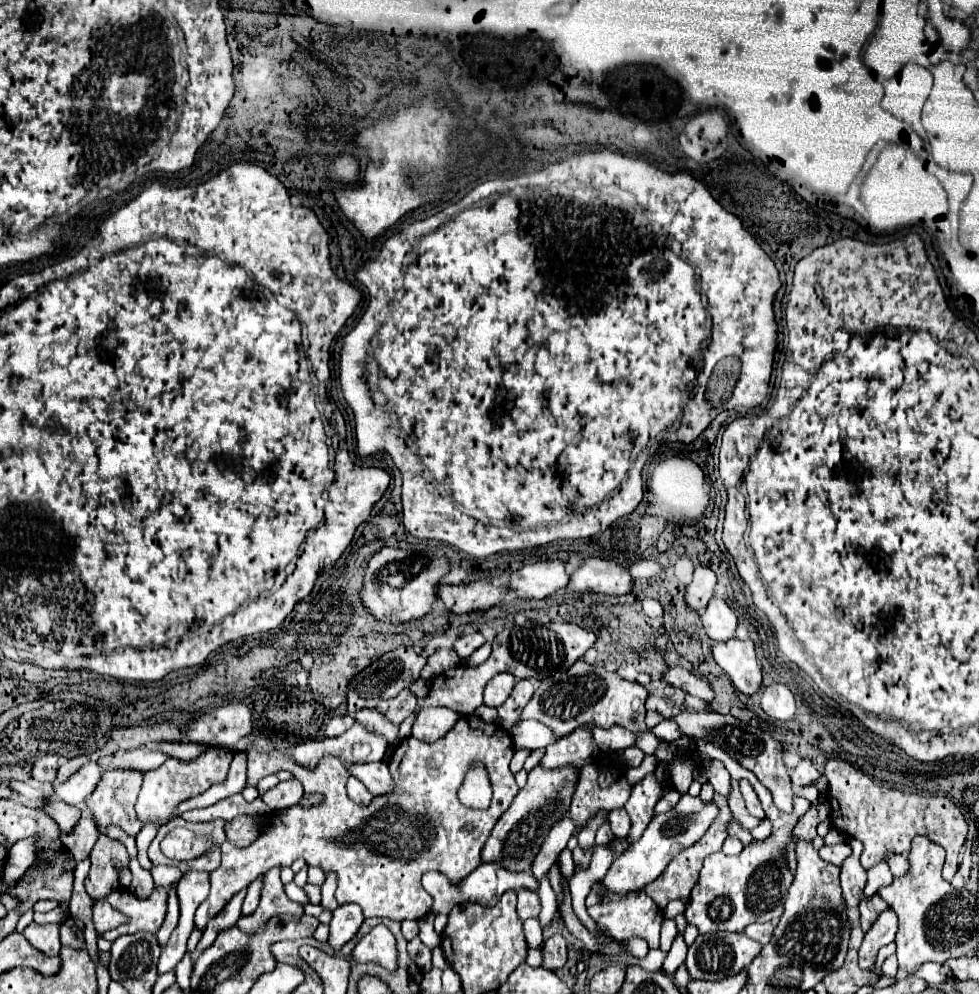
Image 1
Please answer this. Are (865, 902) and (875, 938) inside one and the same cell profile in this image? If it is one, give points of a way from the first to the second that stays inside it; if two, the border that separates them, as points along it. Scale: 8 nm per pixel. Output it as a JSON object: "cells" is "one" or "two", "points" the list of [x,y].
{"cells":"two","points":[[865,932],[868,932],[871,929],[872,923],[874,923],[874,921],[879,916],[881,916],[881,914],[887,908],[889,908]]}

